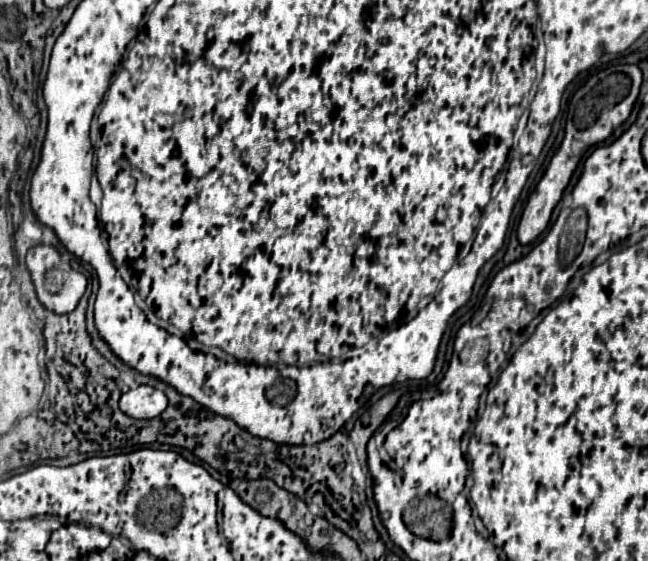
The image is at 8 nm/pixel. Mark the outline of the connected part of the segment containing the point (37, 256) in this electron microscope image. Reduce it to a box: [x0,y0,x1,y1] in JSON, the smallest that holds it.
[26,244,86,314]

